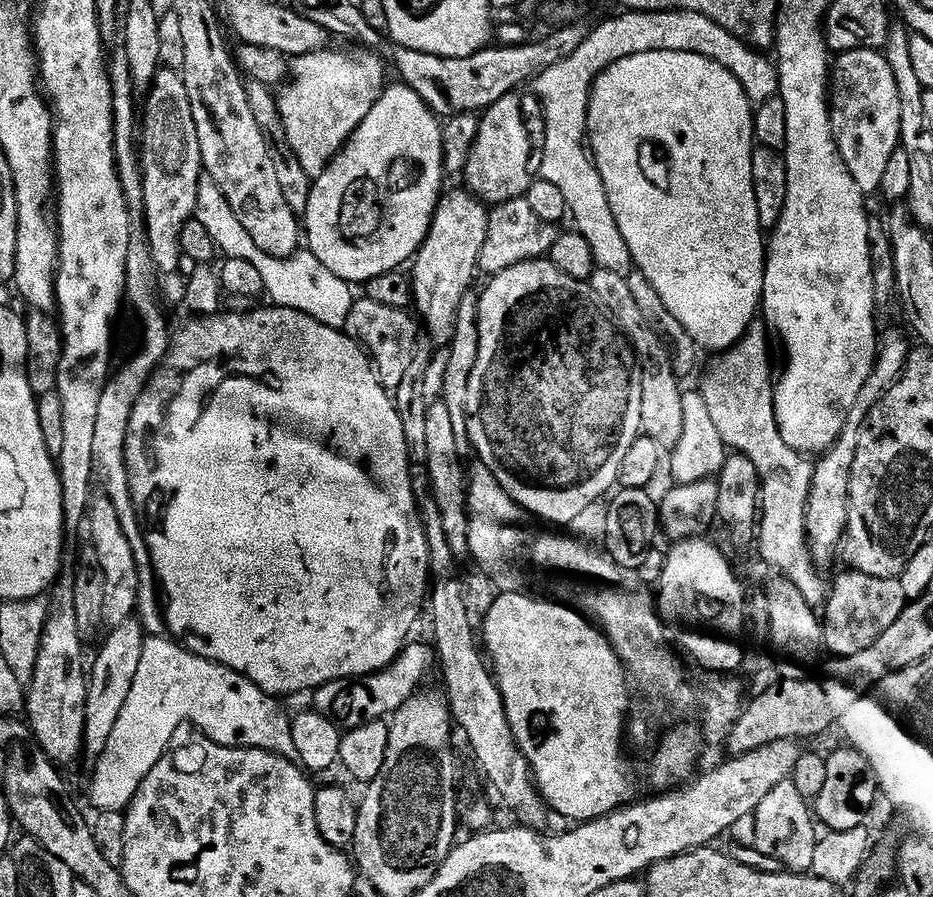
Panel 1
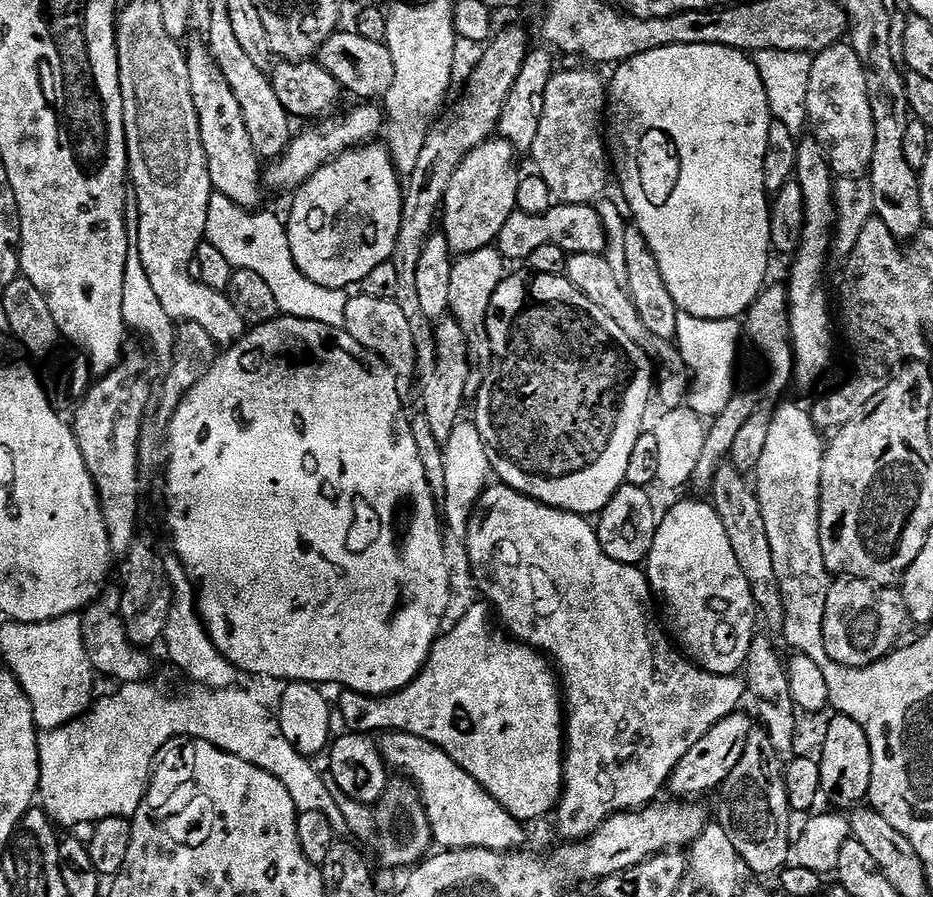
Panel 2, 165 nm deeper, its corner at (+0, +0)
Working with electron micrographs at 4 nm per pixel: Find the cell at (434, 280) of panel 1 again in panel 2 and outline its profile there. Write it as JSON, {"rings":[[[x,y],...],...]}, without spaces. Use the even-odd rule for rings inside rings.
{"rings":[[[493,138],[478,146],[478,150],[474,150],[468,155],[466,162],[458,166],[458,174],[454,174],[450,190],[446,190],[442,209],[442,234],[448,239],[448,247],[453,253],[463,254],[495,245],[496,235],[500,233],[502,226],[506,226],[506,218],[517,211],[516,199],[522,176],[521,173],[516,173],[516,159],[518,153],[507,140]]]}

